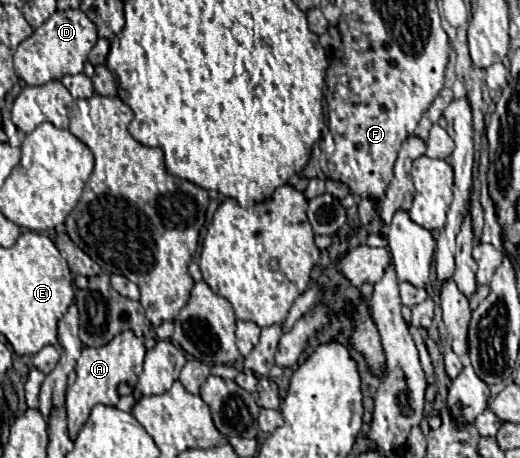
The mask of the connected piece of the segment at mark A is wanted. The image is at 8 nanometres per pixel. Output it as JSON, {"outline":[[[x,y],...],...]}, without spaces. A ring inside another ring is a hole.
{"outline":[[[120,333],[110,341],[110,345],[102,345],[102,349],[82,349],[82,355],[76,363],[76,383],[66,393],[66,411],[68,411],[68,431],[74,439],[82,425],[86,423],[90,411],[94,405],[116,405],[118,403],[118,385],[127,384],[135,387],[139,375],[142,373],[142,359],[144,359],[146,347],[140,337],[130,333]]]}

